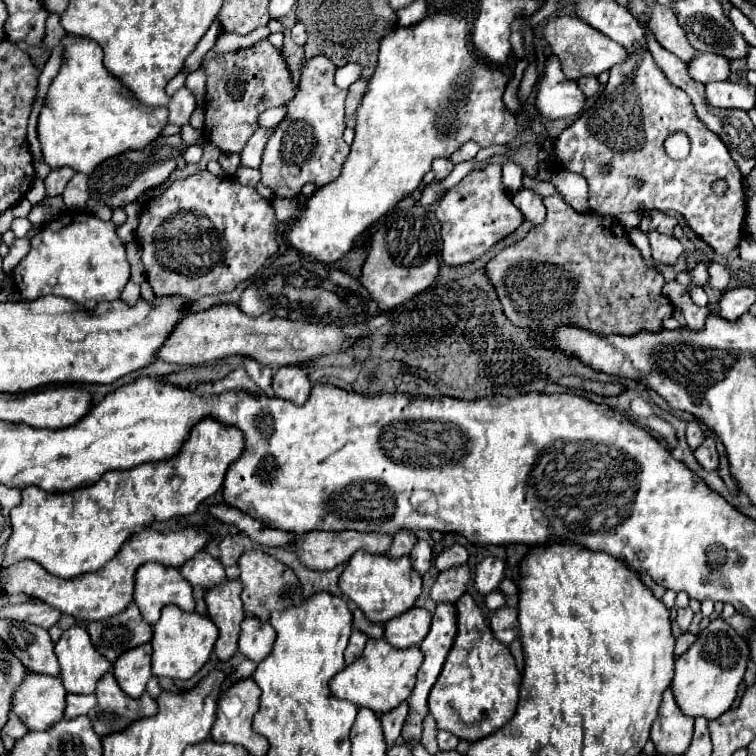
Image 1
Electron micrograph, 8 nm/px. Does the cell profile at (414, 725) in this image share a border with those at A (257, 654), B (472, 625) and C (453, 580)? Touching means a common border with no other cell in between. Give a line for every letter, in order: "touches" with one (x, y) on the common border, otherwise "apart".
A: apart
B: touches (445, 658)
C: touches (445, 602)

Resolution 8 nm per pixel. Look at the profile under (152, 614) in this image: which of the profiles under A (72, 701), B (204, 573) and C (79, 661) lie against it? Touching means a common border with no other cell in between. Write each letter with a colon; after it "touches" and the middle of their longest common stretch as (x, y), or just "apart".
A: apart
B: touches (185, 578)
C: apart

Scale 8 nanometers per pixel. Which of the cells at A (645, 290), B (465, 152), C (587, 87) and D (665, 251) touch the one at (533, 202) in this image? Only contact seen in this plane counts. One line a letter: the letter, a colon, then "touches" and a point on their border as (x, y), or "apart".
A: touches (546, 212)
B: apart
C: apart
D: apart

